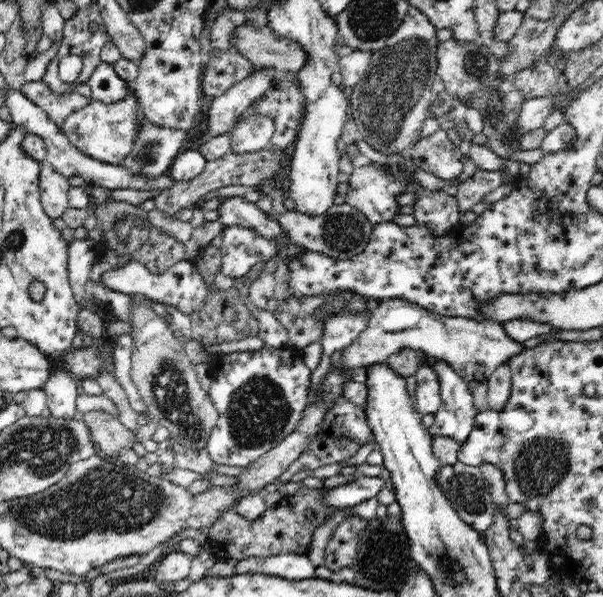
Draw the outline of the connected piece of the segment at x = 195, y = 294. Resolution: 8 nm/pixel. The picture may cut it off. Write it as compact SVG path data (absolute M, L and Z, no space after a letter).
M132 260L118 269L107 271L101 278L102 283L110 289L128 295L144 295L150 300L172 306L186 315L201 310L209 294L204 278L198 273L194 262L188 260L175 263L161 274L150 273L144 264Z

